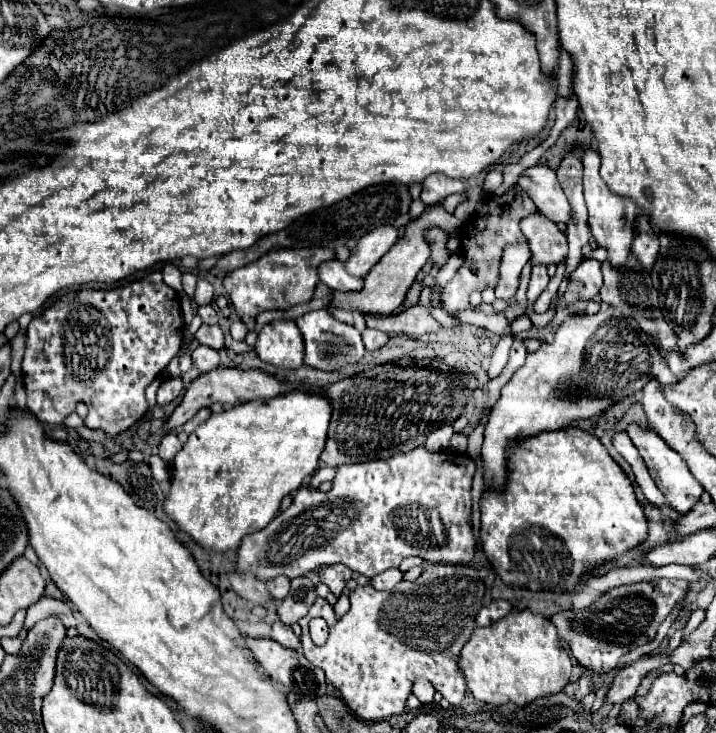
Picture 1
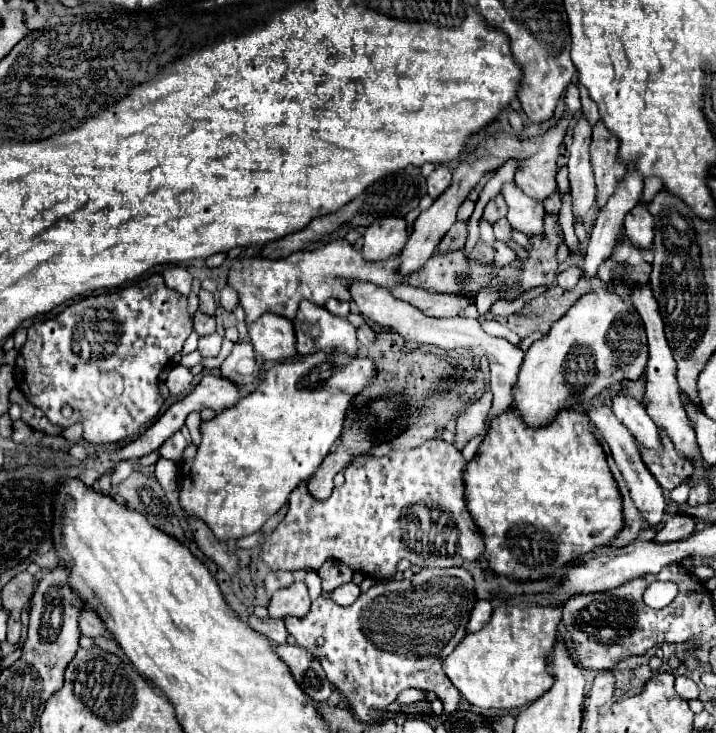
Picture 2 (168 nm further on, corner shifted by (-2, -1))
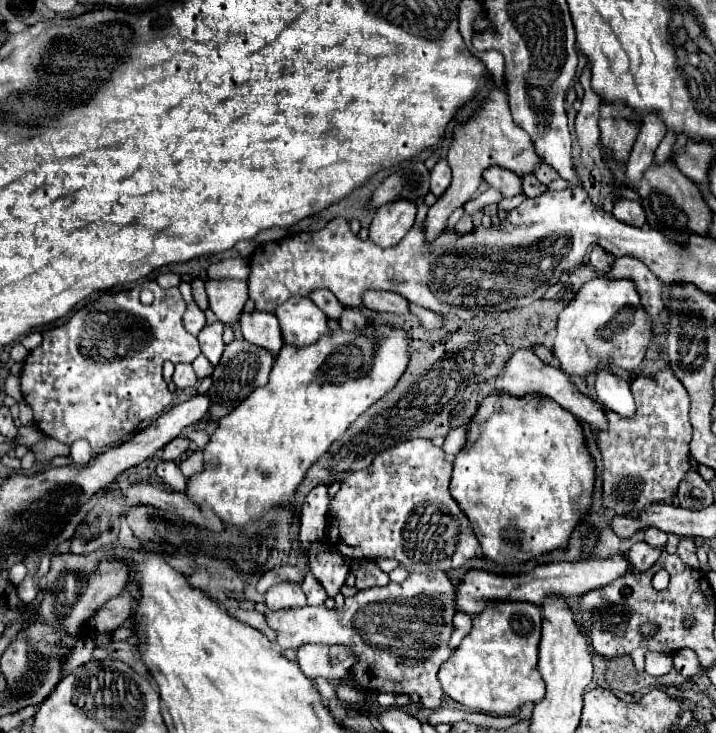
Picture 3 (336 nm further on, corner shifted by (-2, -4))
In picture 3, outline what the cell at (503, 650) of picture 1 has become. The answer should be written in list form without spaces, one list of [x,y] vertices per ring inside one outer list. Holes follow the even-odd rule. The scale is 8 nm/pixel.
[[[500,602],[488,606],[484,612],[474,616],[472,632],[452,652],[450,660],[440,666],[438,680],[452,700],[468,706],[470,710],[488,714],[514,714],[526,702],[540,702],[544,698],[544,680],[538,672],[538,646],[542,638],[542,614],[538,606],[530,602]]]

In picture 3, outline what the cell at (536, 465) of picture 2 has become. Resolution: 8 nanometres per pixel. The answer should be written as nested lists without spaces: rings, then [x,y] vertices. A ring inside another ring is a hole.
[[[494,394],[484,398],[472,416],[468,442],[454,460],[450,492],[474,526],[484,556],[500,566],[518,566],[568,546],[570,534],[592,508],[594,484],[596,464],[588,452],[584,430],[576,416],[558,402],[540,398],[538,394],[530,394],[528,398]]]

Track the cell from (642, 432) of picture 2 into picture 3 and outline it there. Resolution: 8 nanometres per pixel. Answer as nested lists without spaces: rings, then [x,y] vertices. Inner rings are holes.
[[[600,370],[596,378],[596,396],[604,408],[624,418],[632,418],[636,414],[630,384],[626,380],[620,380],[612,370]]]

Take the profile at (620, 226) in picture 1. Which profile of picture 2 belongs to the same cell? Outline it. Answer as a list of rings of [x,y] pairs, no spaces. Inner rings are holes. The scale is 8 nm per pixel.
[[[600,119],[594,125],[592,145],[590,145],[592,169],[596,175],[596,187],[598,187],[598,195],[596,195],[598,207],[604,207],[604,203],[616,189],[618,179],[626,173],[626,165],[618,161],[618,143],[620,141],[616,139],[616,135],[608,133]]]

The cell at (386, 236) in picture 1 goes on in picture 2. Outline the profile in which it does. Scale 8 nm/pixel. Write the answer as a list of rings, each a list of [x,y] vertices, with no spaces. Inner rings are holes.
[[[384,217],[372,223],[364,233],[364,257],[370,261],[388,259],[398,255],[406,245],[408,229],[404,217]]]

